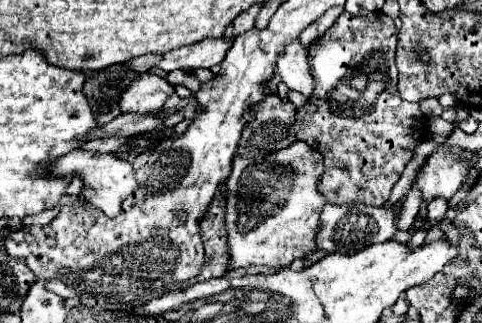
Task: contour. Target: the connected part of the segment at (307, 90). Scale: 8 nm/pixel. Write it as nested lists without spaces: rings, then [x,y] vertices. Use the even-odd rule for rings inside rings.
[[[294,41],[294,45],[286,47],[286,53],[278,59],[276,73],[280,75],[282,83],[288,89],[294,89],[306,97],[312,97],[314,93],[314,77],[308,67],[308,57],[300,41]]]

